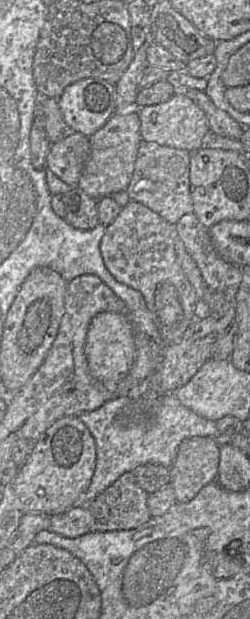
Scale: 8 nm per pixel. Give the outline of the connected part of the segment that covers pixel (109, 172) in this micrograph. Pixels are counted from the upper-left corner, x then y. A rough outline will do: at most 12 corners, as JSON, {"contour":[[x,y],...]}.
{"contour":[[137,108],[89,137],[77,187],[126,191],[141,140]]}

